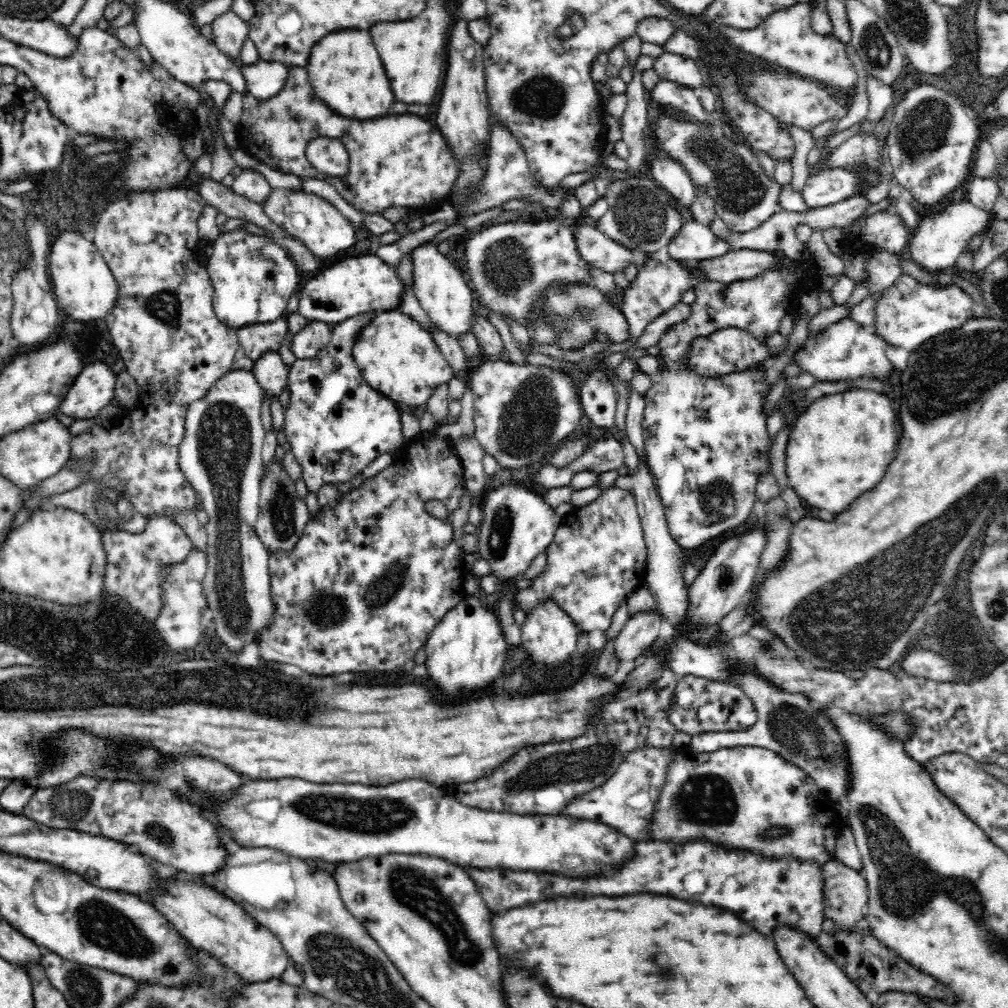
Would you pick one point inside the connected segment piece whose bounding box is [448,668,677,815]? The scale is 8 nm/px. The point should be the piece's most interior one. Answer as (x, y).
(538, 780)

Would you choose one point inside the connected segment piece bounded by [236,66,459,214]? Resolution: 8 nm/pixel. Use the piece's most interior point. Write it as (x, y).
(403, 160)

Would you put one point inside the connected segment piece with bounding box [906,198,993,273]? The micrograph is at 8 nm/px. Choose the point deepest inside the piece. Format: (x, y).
(940, 238)

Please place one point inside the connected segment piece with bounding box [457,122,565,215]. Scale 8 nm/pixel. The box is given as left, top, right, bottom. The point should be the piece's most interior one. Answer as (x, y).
(508, 177)

